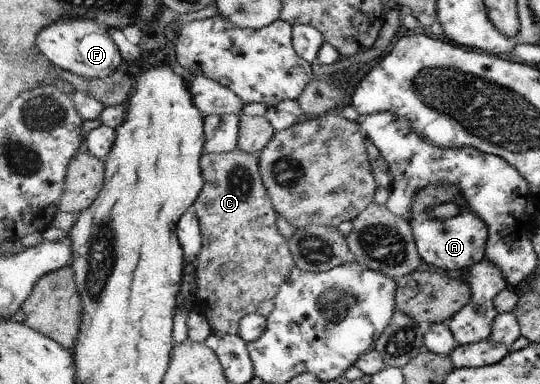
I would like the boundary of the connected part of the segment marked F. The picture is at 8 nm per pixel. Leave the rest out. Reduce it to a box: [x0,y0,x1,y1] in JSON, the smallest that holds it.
[38,18,125,79]

